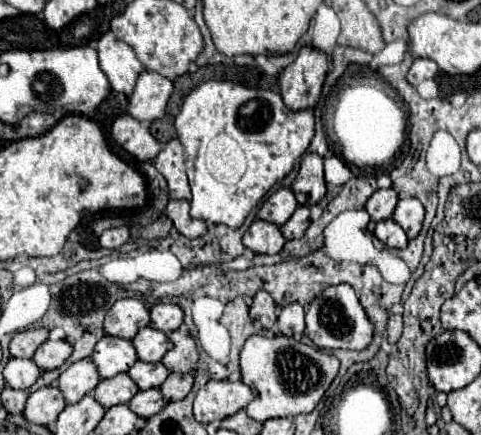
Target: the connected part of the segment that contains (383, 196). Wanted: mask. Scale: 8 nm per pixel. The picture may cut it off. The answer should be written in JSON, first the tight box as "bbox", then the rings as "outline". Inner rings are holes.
{"bbox":[366,189,398,221],"outline":[[[378,189],[366,203],[366,211],[370,213],[372,221],[390,219],[398,203],[398,193],[394,189]]]}

